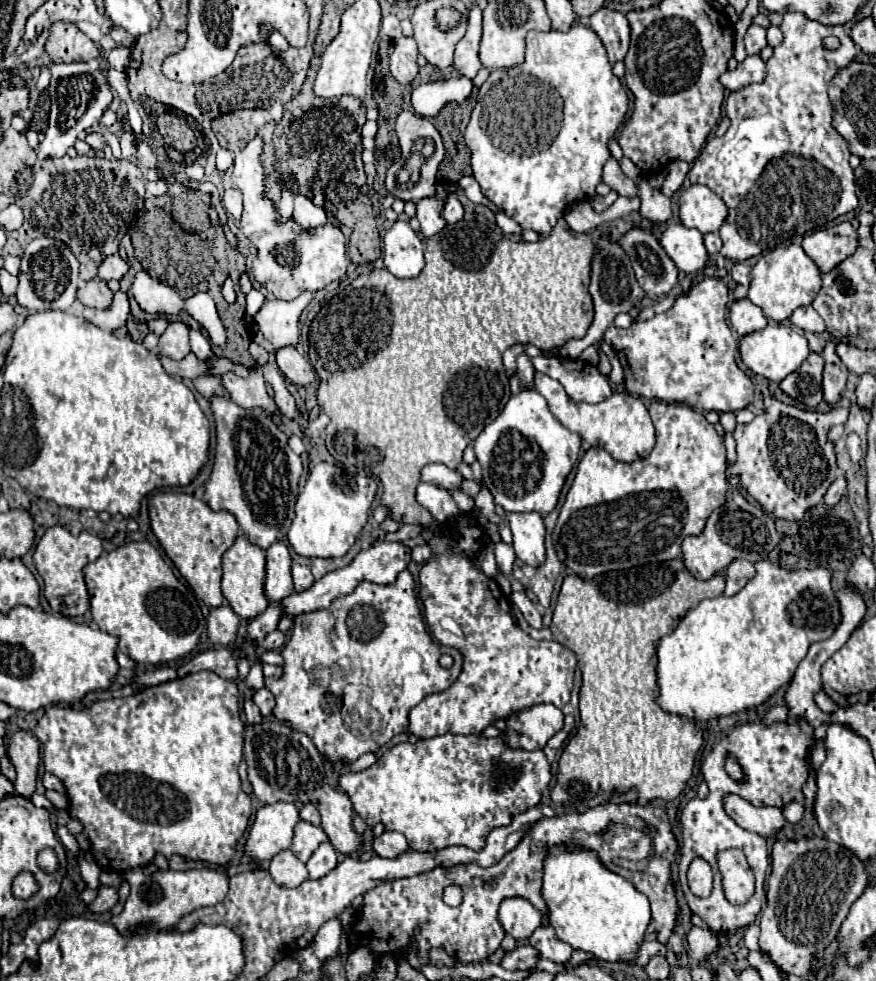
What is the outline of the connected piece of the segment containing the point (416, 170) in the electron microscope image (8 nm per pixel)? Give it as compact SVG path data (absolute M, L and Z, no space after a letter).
M402 110L396 120L396 136L400 140L400 150L402 150L402 170L400 174L386 174L386 190L394 198L402 198L404 202L408 200L418 202L422 198L432 196L436 192L438 168L446 158L440 132L428 118L422 118L410 110Z

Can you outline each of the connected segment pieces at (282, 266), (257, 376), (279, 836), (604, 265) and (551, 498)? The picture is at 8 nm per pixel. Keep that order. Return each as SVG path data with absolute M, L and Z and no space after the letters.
M256 136L248 146L234 156L232 182L244 196L242 212L242 232L256 250L256 258L250 268L250 276L270 294L280 300L294 300L302 292L324 290L330 282L342 280L346 276L346 238L344 232L334 224L324 224L316 230L304 230L294 218L280 222L280 212L274 202L266 196L266 172L260 160L264 150L264 140Z
M256 364L250 370L248 378L238 378L232 372L226 372L222 376L224 388L230 392L230 398L242 406L242 408L262 408L278 426L280 426L280 416L278 416L278 406L272 396L268 396L266 386L264 386L264 376L260 364Z
M274 802L266 804L256 812L256 820L250 828L250 836L246 840L246 850L256 860L270 860L278 852L288 850L294 842L294 828L300 822L300 810L294 802Z
M602 238L600 244L598 244L598 248L600 248L600 250L594 254L594 260L592 260L592 282L590 282L590 294L592 294L594 310L596 310L594 322L592 322L588 334L586 334L582 340L570 340L570 342L566 342L566 344L558 350L558 354L560 354L562 358L568 356L570 360L578 360L584 348L588 348L590 344L602 340L604 330L614 322L616 314L620 314L620 312L630 312L630 310L640 302L640 298L644 296L642 288L638 286L638 282L636 282L636 278L634 278L634 270L632 270L632 266L630 266L630 258L622 252L622 248L618 248L618 244L612 242L612 240L608 240L608 238Z
M520 388L518 394L514 394L500 416L488 424L482 434L474 440L474 454L476 460L482 466L482 480L484 486L490 490L494 496L494 504L502 506L506 514L510 512L552 512L554 506L558 504L560 492L564 488L564 482L568 474L572 472L574 464L578 462L578 452L580 452L582 438L576 432L570 432L554 420L554 416L548 410L546 400L540 396L536 388Z

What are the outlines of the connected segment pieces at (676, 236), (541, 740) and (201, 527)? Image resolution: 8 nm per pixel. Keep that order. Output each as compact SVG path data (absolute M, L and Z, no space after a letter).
M670 224L664 230L660 244L662 248L666 246L666 254L674 260L676 268L686 274L702 272L708 264L704 238L698 230L690 230L682 224Z
M538 704L520 714L510 716L506 730L506 744L512 748L544 748L546 742L562 730L564 714L552 704Z
M180 492L154 494L148 500L148 510L152 532L156 534L166 556L174 562L174 566L192 586L196 596L202 598L204 604L210 608L222 606L224 602L224 596L220 592L222 556L240 534L234 516L230 516L230 512L212 512L206 502Z

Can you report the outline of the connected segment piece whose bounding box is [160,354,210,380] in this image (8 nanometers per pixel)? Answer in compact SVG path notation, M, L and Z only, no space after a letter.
M194 354L186 356L186 360L182 360L182 362L174 362L174 360L166 358L166 356L160 356L160 362L162 362L164 370L166 370L170 376L182 376L182 378L190 378L190 380L202 376L202 374L206 372L206 368L210 366L210 364L200 362Z

